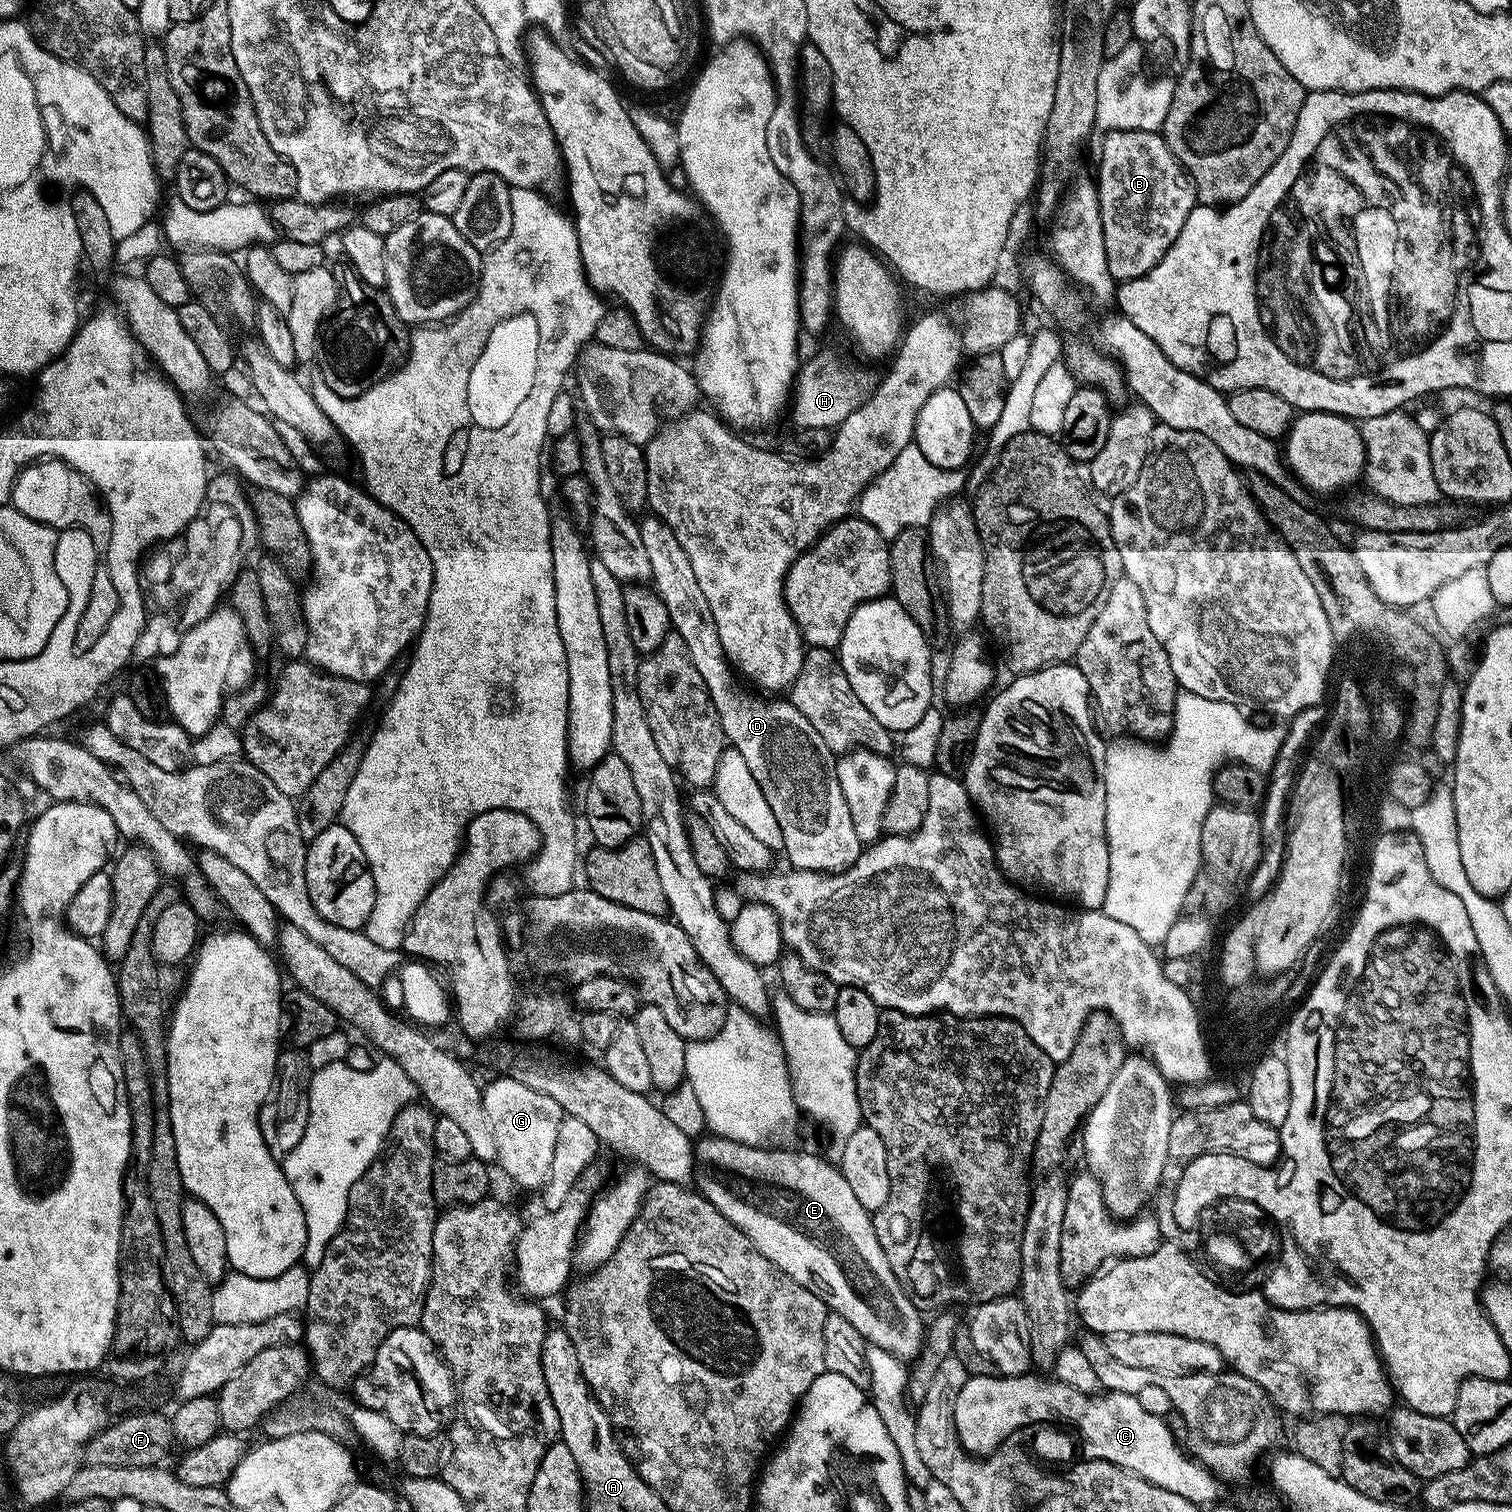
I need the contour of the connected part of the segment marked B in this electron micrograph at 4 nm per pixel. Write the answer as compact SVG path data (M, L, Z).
M1122 130L1109 132L1100 144L1100 180L1096 184L1102 210L1102 238L1106 242L1106 262L1113 281L1123 282L1145 276L1174 246L1174 238L1186 226L1190 210L1196 207L1196 185L1176 159L1160 132Z

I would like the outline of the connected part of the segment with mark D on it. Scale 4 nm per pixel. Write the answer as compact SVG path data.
M728 680L722 681L717 688L715 685L711 693L727 743L746 758L750 772L754 774L758 786L762 786L762 794L766 794L766 802L770 802L770 810L774 810L774 818L778 818L778 826L782 826L782 852L788 855L792 863L789 865L801 873L843 872L850 867L859 858L862 845L854 830L854 822L850 820L850 806L846 804L842 786L838 786L837 757L830 746L787 699L763 700L760 696L751 696L735 688Z

